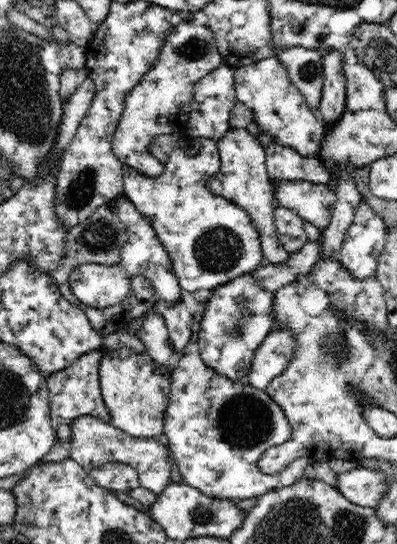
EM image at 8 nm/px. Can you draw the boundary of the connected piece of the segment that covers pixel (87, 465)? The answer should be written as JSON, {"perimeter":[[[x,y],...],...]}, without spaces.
{"perimeter":[[[81,416],[72,423],[70,457],[87,471],[105,463],[127,463],[135,468],[141,486],[160,494],[171,483],[172,457],[167,443],[162,438],[140,438],[126,434],[91,416]]]}

